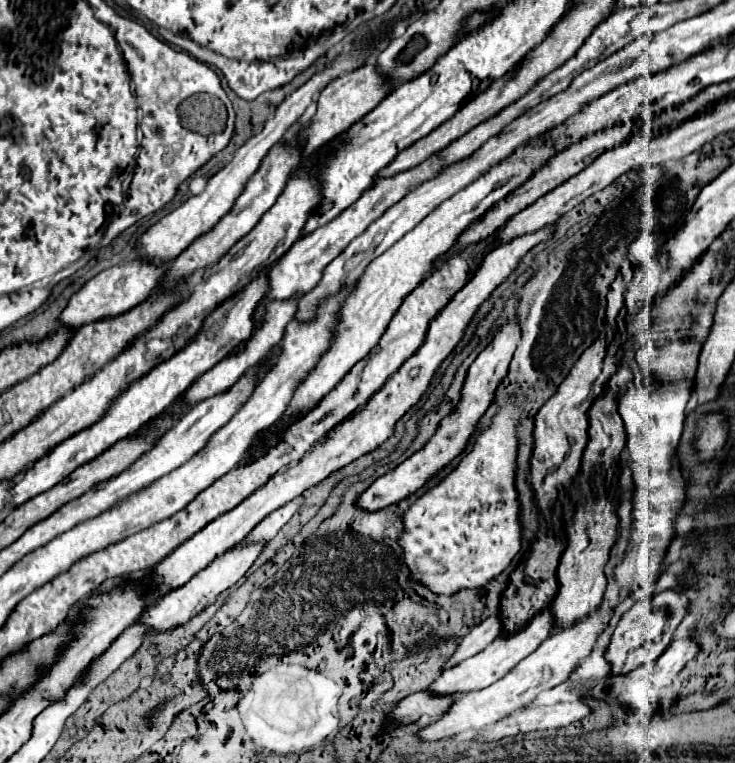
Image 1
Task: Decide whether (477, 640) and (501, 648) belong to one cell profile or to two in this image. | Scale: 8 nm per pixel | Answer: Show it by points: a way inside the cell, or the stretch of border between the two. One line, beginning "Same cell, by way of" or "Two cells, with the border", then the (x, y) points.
Two cells, with the border (450, 669), (458, 666), (461, 662), (467, 661), (467, 658), (479, 654), (481, 650), (486, 650), (487, 646), (490, 646), (497, 636), (501, 636)

